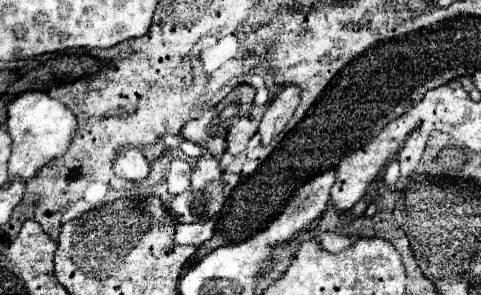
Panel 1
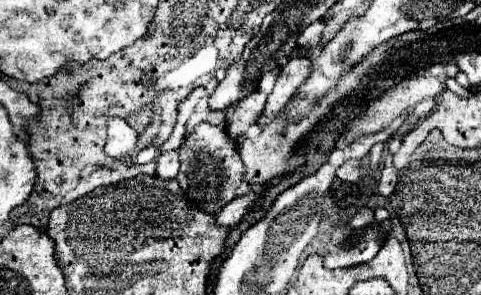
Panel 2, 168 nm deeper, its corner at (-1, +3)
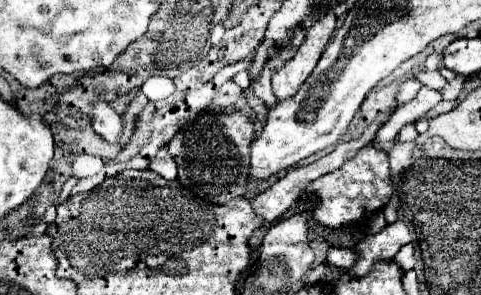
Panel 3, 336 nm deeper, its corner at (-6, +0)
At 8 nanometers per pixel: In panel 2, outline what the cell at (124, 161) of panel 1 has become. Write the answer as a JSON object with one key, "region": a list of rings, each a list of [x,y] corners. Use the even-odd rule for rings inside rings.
{"region":[[[111,119],[107,127],[107,143],[105,155],[117,161],[131,157],[137,147],[137,131],[127,125],[123,119]]]}

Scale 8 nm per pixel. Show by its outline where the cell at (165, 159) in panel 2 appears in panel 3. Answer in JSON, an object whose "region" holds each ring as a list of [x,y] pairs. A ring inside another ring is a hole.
{"region":[[[160,148],[158,154],[154,156],[154,160],[148,164],[148,168],[160,176],[164,176],[166,180],[174,180],[176,178],[176,164],[172,160],[172,156],[166,152],[166,148]]]}

